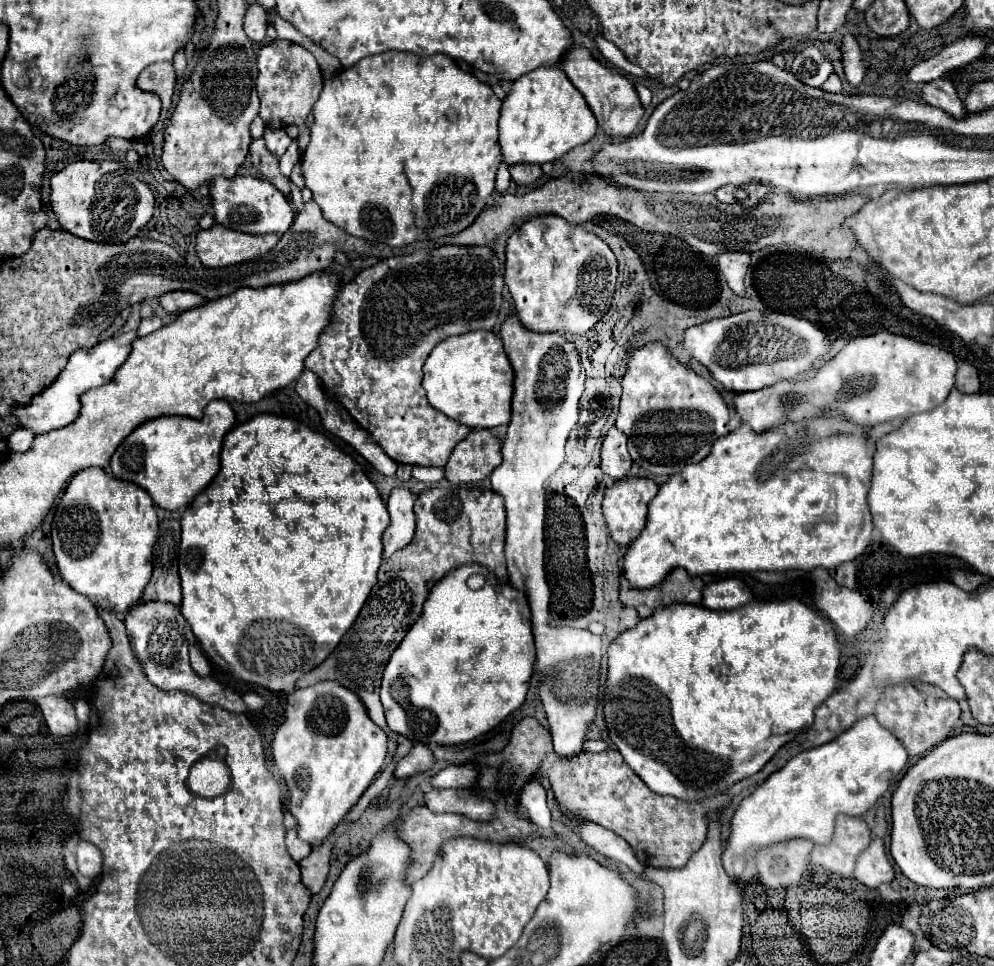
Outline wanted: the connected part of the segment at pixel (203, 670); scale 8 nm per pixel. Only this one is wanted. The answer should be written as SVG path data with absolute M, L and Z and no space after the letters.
M196 644L190 646L190 664L192 664L196 674L200 674L200 676L208 676L210 674L210 662L208 662L204 652Z

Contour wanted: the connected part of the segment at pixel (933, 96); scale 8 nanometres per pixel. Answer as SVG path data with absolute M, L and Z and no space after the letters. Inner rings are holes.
M942 78L932 80L922 88L922 94L930 106L948 112L956 120L964 118L968 114L968 110L964 108L964 102L958 98L956 88L950 80L942 80Z

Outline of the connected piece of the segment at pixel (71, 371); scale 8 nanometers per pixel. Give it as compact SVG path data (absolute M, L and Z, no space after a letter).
M128 332L128 334L120 334L116 338L108 338L90 350L74 352L68 358L68 364L64 366L60 376L48 388L44 388L44 392L38 392L38 396L34 396L28 404L16 404L16 408L12 408L12 416L20 422L20 428L16 428L8 436L10 452L26 452L30 448L34 436L46 434L56 428L64 428L70 422L74 422L78 418L78 410L80 410L80 402L78 402L80 394L112 380L116 368L128 358L130 344L134 338L136 338L136 332Z

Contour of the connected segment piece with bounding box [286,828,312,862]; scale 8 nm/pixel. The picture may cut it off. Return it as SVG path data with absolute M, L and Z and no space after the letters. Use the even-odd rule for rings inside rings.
M296 828L288 830L288 834L286 834L286 846L288 846L290 856L292 856L296 862L300 862L302 858L306 858L306 856L312 852L312 846L310 846L310 844L304 844L304 840L298 838Z

